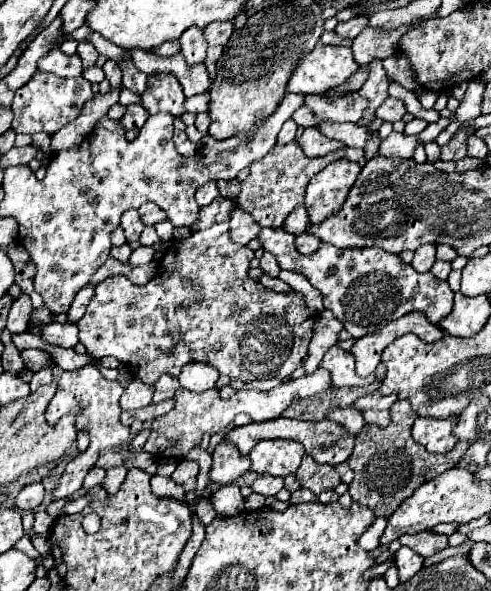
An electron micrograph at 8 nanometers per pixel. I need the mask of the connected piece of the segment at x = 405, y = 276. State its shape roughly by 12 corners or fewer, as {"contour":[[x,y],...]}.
{"contour":[[258,238],[304,274],[352,338],[420,310],[438,324],[454,292],[382,248]]}

